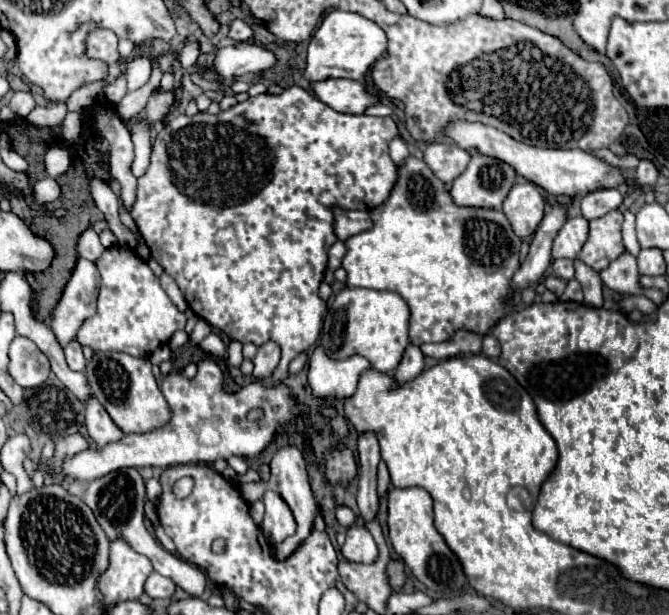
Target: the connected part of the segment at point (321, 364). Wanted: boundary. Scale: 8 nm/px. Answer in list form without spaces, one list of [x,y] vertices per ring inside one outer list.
[[[318,346],[308,360],[308,382],[314,394],[326,402],[334,398],[348,398],[356,392],[360,372],[366,372],[370,362],[362,356],[350,356],[346,360],[332,360]]]

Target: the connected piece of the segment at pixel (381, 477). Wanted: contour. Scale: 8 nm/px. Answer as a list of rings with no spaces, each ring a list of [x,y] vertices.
[[[382,460],[382,462],[378,464],[378,494],[380,494],[380,496],[386,494],[388,486],[390,486],[390,476],[388,476],[388,468],[386,468],[384,460]]]

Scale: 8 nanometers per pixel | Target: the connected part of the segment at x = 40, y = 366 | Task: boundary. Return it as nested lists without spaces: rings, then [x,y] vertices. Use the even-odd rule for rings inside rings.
[[[16,336],[10,344],[10,376],[22,388],[36,388],[46,382],[48,374],[50,360],[38,350],[32,340]]]

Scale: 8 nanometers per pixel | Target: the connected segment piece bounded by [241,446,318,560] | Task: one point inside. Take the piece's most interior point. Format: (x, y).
(288, 477)

